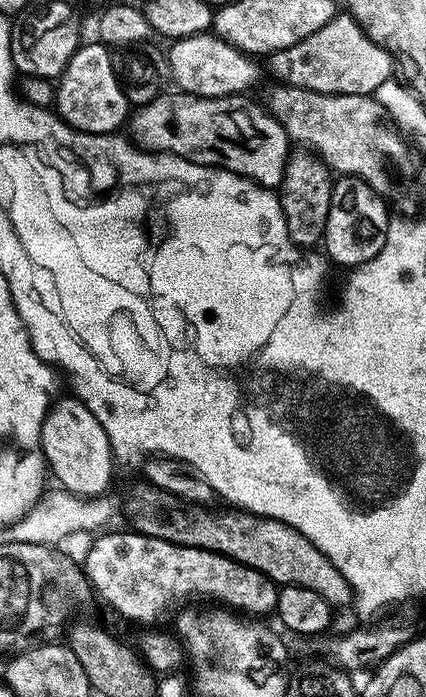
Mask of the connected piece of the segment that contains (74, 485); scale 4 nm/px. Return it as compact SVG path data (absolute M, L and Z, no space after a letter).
M65 395L65 400L60 400L49 407L47 414L42 422L42 434L40 435L40 451L44 454L44 463L56 475L55 483L63 489L64 492L72 492L80 497L103 496L109 491L108 483L112 480L112 464L114 457L112 454L111 442L108 441L106 430L102 430L102 426L98 422L98 418L94 418L94 414L90 414L90 410L86 410L86 406L77 400L75 396Z

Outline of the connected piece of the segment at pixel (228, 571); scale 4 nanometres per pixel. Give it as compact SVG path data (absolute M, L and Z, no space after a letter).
M131 530L97 535L91 542L92 549L82 560L82 571L95 595L101 596L114 611L121 612L128 620L152 620L162 615L168 604L194 595L220 598L223 605L241 613L275 613L280 593L276 583L266 574L239 564L228 556L201 548L178 546Z

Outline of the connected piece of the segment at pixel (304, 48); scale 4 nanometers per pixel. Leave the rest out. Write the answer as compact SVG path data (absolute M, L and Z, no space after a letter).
M351 14L330 18L330 22L326 22L322 30L314 30L310 38L302 38L302 42L294 42L294 46L271 53L266 63L272 71L273 81L331 96L372 96L382 82L394 76L392 55L361 30L360 23Z

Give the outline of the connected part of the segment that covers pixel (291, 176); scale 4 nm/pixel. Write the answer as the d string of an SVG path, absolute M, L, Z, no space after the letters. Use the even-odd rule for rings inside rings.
M308 150L296 151L288 157L288 165L278 189L280 205L284 211L284 225L288 227L290 238L295 244L316 246L324 239L334 176L320 156Z

